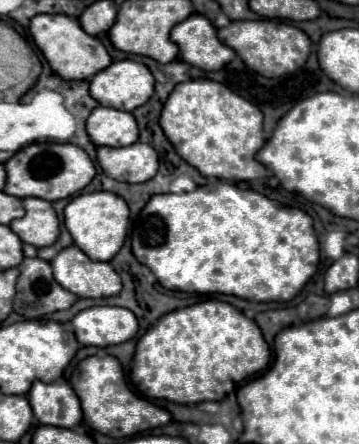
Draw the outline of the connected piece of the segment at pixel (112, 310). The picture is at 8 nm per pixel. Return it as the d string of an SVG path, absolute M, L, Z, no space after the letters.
M94 306L72 318L72 328L80 346L112 346L136 336L136 316L118 306Z

